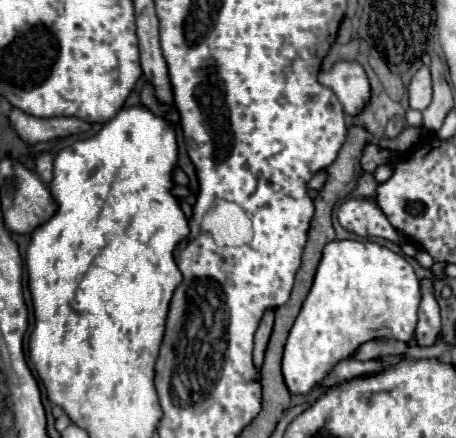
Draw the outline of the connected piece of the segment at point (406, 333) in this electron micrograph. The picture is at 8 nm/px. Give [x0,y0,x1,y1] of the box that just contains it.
[283,240,419,394]

